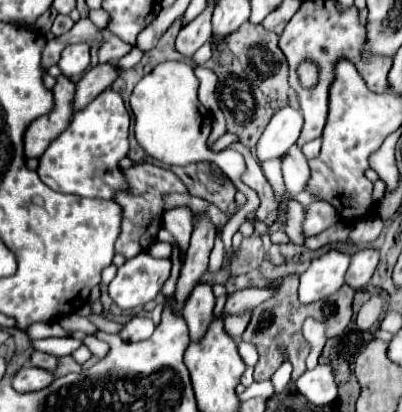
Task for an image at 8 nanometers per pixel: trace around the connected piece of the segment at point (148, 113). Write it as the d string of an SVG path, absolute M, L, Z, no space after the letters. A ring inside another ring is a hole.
M164 61L154 67L142 81L134 87L130 97L130 107L134 113L134 135L140 147L164 165L188 165L210 161L216 163L232 180L236 188L246 197L246 204L232 216L222 230L222 240L227 252L232 246L233 235L238 231L246 215L256 211L260 206L257 193L241 181L242 172L246 169L243 156L233 149L215 153L208 149L208 135L212 129L212 117L202 107L198 99L198 77L194 75L194 67L184 61Z

